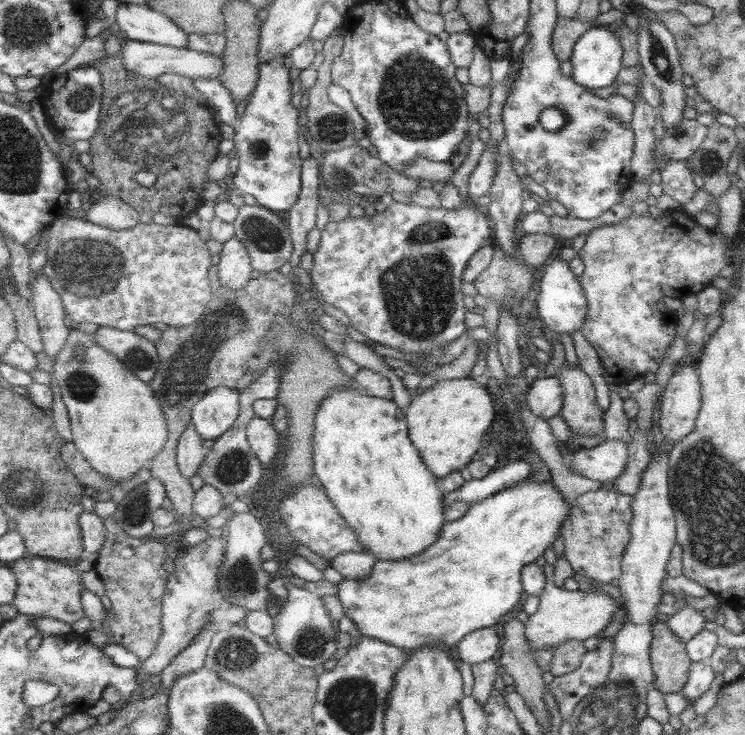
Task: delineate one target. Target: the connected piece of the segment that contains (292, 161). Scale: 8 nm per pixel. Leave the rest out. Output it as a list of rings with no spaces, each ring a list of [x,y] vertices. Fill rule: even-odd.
[[[283,57],[260,66],[260,80],[235,127],[231,146],[236,149],[233,189],[250,194],[257,204],[285,215],[297,204],[302,189],[304,160],[299,156],[299,111],[291,98],[291,76]]]

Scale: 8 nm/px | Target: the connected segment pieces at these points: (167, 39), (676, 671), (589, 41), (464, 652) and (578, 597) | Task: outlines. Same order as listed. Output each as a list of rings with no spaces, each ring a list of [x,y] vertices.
[[[120,3],[116,23],[130,40],[188,48],[187,33],[148,4]]]
[[[659,619],[651,625],[650,669],[654,679],[651,688],[659,692],[679,693],[687,682],[690,658],[685,646]]]
[[[592,27],[575,41],[569,75],[585,89],[609,86],[621,70],[622,46],[607,27]]]
[[[489,627],[468,634],[455,648],[457,658],[471,665],[492,660],[499,652],[499,646],[501,647],[499,634]]]
[[[546,562],[542,566],[542,571],[545,584],[538,596],[538,607],[532,615],[527,617],[527,621],[524,623],[524,636],[532,651],[541,649],[543,646],[553,648],[566,640],[583,641],[593,637],[611,621],[610,618],[614,610],[621,609],[615,599],[611,599],[601,590],[577,588],[571,591],[555,586],[552,582],[553,566]]]

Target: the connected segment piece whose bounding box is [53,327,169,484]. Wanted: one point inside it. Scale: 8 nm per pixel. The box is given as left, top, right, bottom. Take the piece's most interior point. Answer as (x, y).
(118, 425)

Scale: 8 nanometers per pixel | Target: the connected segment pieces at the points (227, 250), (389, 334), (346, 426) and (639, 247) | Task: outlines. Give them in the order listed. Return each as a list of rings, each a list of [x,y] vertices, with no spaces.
[[[233,237],[224,243],[219,256],[220,284],[235,290],[245,288],[254,268],[251,255],[241,240]]]
[[[395,201],[381,213],[367,209],[365,214],[358,219],[353,219],[353,217],[347,217],[343,220],[329,219],[325,228],[321,230],[321,241],[316,253],[313,254],[313,265],[310,272],[311,280],[313,280],[315,288],[321,294],[321,298],[333,307],[342,310],[350,318],[351,325],[368,339],[383,346],[406,350],[406,352],[439,351],[439,346],[449,345],[453,340],[457,340],[468,328],[465,325],[465,314],[469,310],[465,308],[463,292],[461,292],[461,286],[463,286],[464,282],[464,270],[468,268],[473,255],[486,244],[492,242],[493,234],[494,231],[489,226],[489,219],[483,216],[475,205],[462,203],[459,208],[449,210],[443,206],[441,208],[429,208],[415,202],[401,203]]]
[[[339,388],[335,394],[325,398],[325,402],[321,404],[316,418],[316,434],[312,438],[315,480],[320,481],[325,492],[329,495],[329,500],[335,504],[337,511],[347,520],[349,526],[356,530],[356,533],[360,536],[360,541],[366,548],[366,552],[374,554],[381,561],[396,561],[419,554],[435,544],[442,526],[447,522],[447,519],[445,519],[445,494],[443,494],[443,488],[440,487],[441,480],[433,474],[432,470],[429,470],[420,451],[413,445],[405,409],[399,408],[393,400],[366,395],[361,389]]]
[[[674,209],[663,211],[655,219],[648,212],[642,215],[632,212],[621,222],[598,226],[586,234],[585,242],[577,252],[584,266],[577,279],[588,308],[580,331],[597,353],[603,370],[616,384],[643,377],[646,372],[657,372],[663,353],[675,336],[674,328],[678,323],[675,313],[663,304],[662,296],[681,299],[695,295],[707,286],[711,278],[718,276],[729,258],[725,255],[727,240],[723,235],[716,240],[716,235],[709,228],[697,225],[693,216]]]

